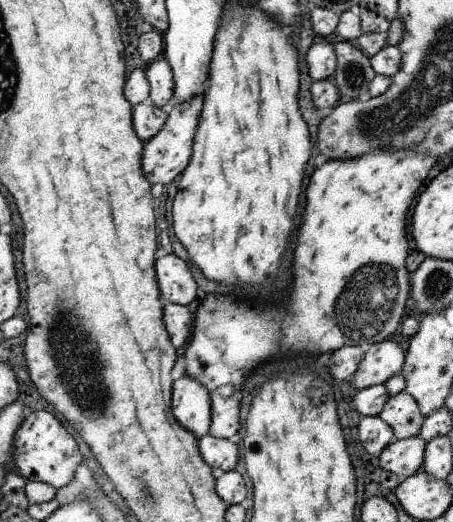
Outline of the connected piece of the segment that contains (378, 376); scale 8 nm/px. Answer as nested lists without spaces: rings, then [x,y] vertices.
[[[377,342],[366,348],[362,360],[353,372],[351,385],[358,390],[383,385],[390,377],[401,372],[405,351],[396,342]]]

